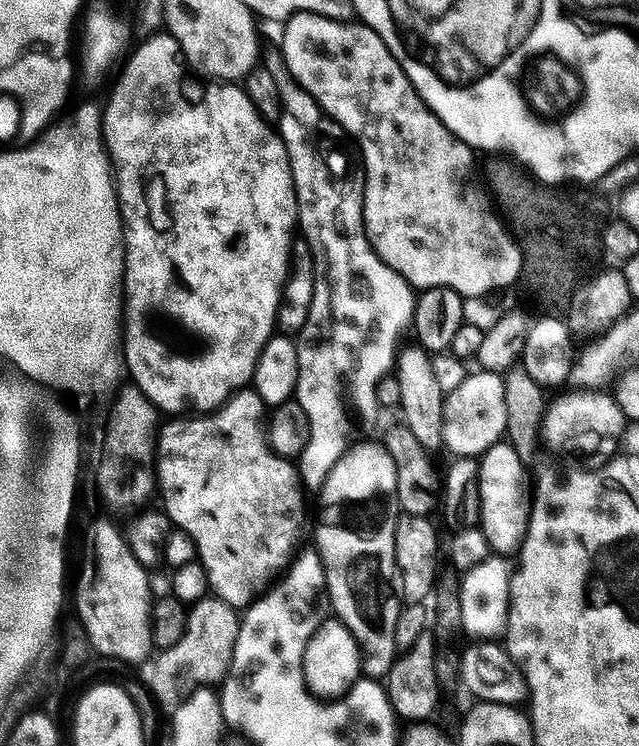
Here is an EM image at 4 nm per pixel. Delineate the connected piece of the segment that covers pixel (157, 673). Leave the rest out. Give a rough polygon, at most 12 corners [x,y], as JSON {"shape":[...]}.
{"shape":[[208,594],[178,642],[147,661],[165,714],[232,666],[241,617]]}

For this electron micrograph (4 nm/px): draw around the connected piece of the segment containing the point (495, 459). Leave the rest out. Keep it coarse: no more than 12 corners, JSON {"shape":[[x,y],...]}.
{"shape":[[512,445],[479,457],[480,523],[493,553],[519,553],[532,511]]}

